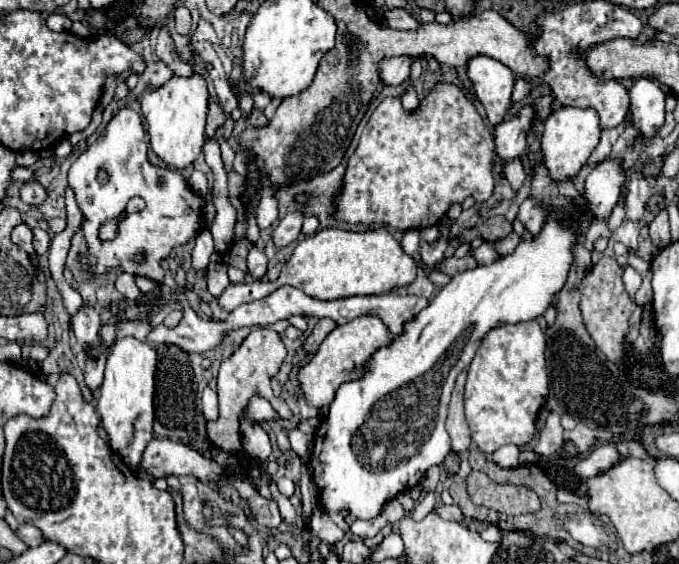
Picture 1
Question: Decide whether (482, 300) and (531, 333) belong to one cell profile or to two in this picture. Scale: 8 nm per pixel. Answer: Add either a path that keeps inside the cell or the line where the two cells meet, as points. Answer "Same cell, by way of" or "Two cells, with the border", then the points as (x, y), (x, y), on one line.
Two cells, with the border (472, 359), (484, 335), (490, 329), (499, 327), (501, 324), (516, 324), (532, 319), (540, 319)

